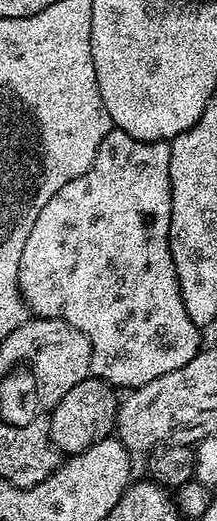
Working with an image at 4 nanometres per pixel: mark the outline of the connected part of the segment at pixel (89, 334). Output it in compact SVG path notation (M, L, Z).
M112 130L105 134L101 146L97 150L97 158L93 166L85 174L73 178L73 182L65 182L49 202L37 214L37 222L33 222L33 230L29 230L29 238L25 238L25 250L21 250L21 266L19 267L19 293L23 302L36 317L45 320L64 320L69 326L81 330L85 338L89 338L91 347L91 376L104 380L119 390L140 388L153 378L161 378L161 374L173 374L173 370L181 370L201 350L199 344L200 325L189 318L185 310L185 302L181 298L177 270L173 264L169 250L169 222L171 221L171 179L169 178L170 143L161 140L138 140L127 132Z

